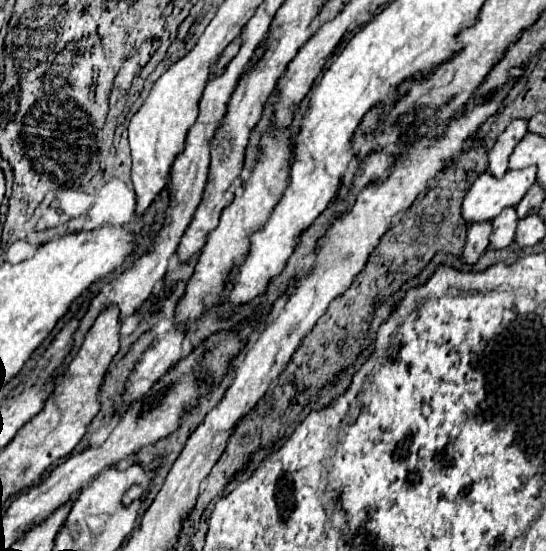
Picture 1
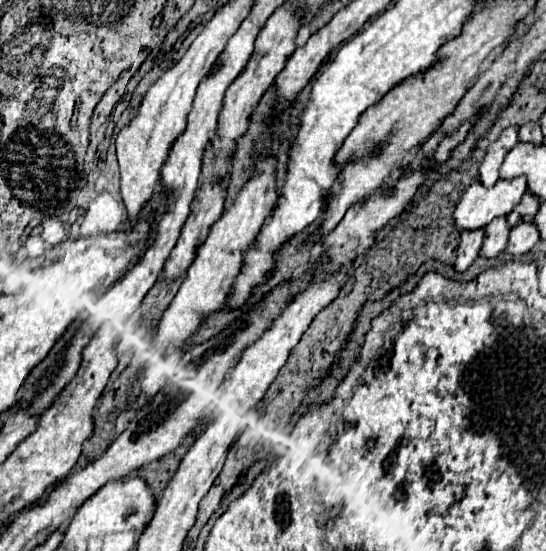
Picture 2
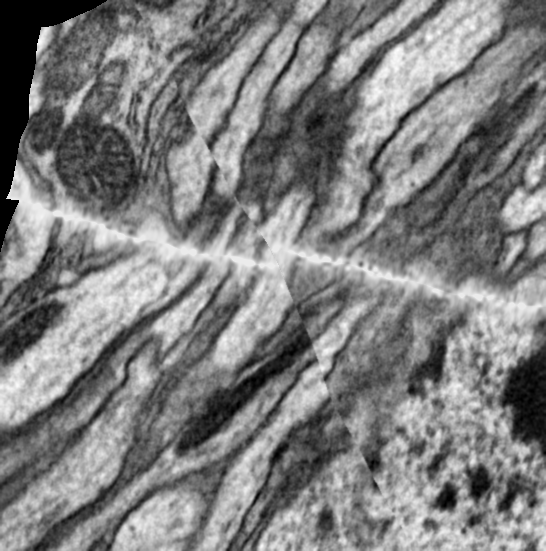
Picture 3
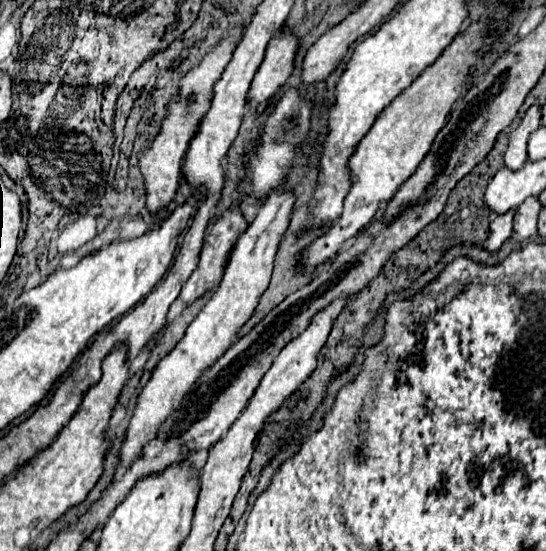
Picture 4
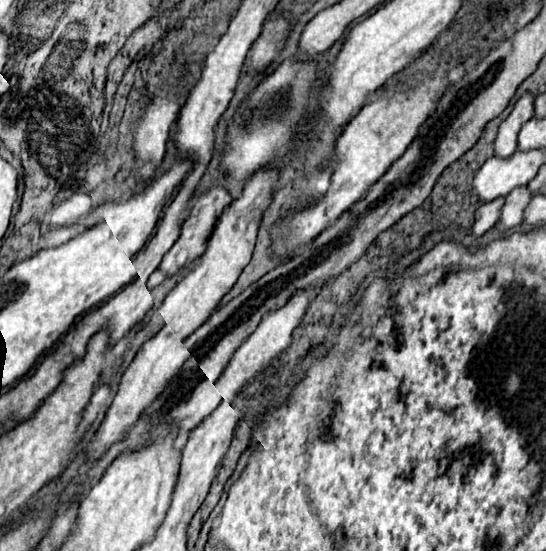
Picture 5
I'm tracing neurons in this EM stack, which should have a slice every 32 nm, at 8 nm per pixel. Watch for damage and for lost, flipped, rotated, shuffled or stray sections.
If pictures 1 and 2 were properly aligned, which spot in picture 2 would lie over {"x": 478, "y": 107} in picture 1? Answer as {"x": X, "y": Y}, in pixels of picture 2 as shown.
{"x": 466, "y": 119}

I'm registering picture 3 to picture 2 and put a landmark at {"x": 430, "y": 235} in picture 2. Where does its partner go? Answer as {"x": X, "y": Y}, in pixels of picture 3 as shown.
{"x": 470, "y": 240}

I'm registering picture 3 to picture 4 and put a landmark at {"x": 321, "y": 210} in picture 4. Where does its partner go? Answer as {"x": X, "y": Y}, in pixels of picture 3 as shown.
{"x": 339, "y": 210}

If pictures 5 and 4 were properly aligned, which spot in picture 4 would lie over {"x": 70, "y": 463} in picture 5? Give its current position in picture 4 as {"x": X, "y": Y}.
{"x": 92, "y": 485}

